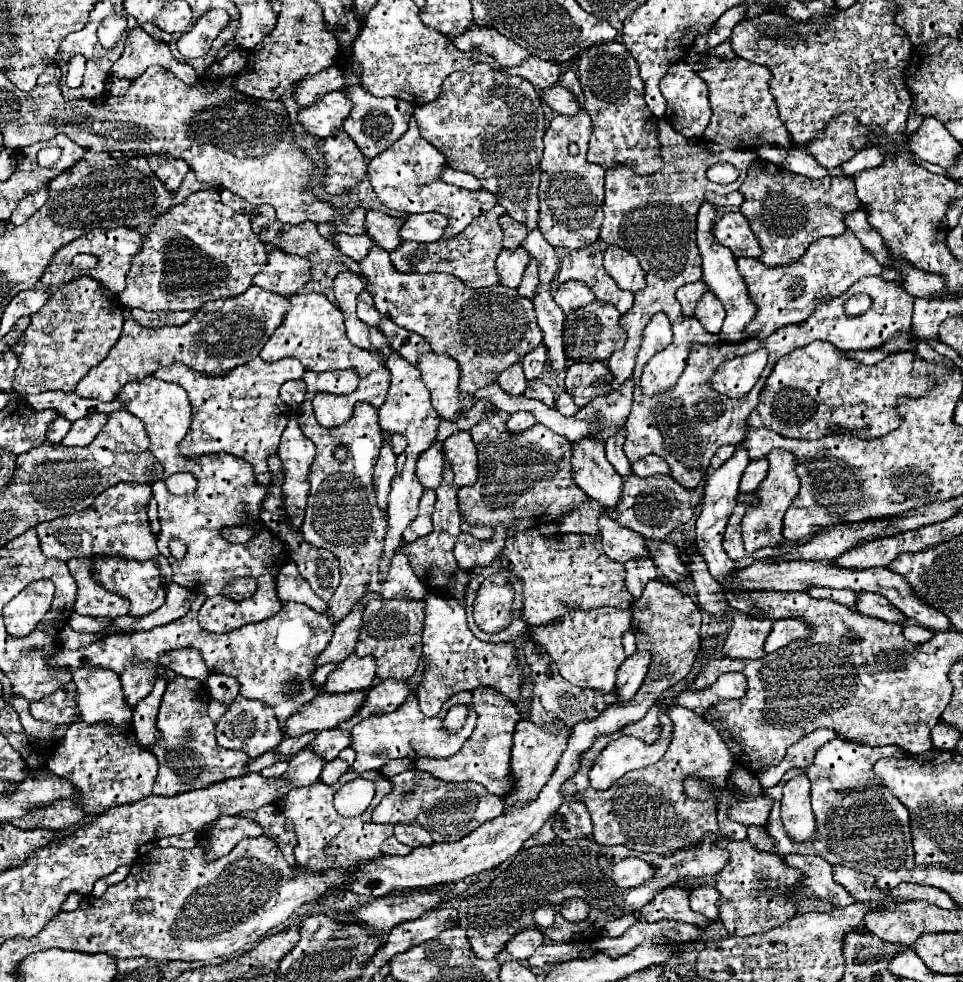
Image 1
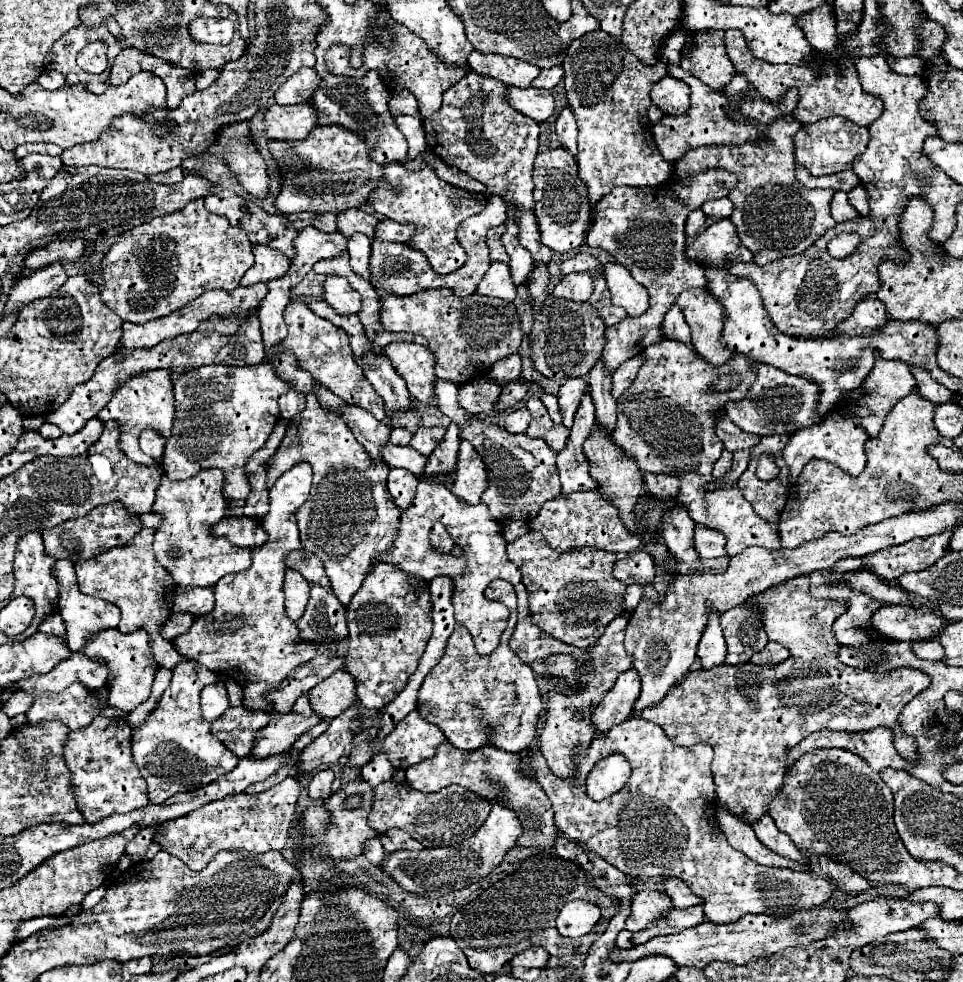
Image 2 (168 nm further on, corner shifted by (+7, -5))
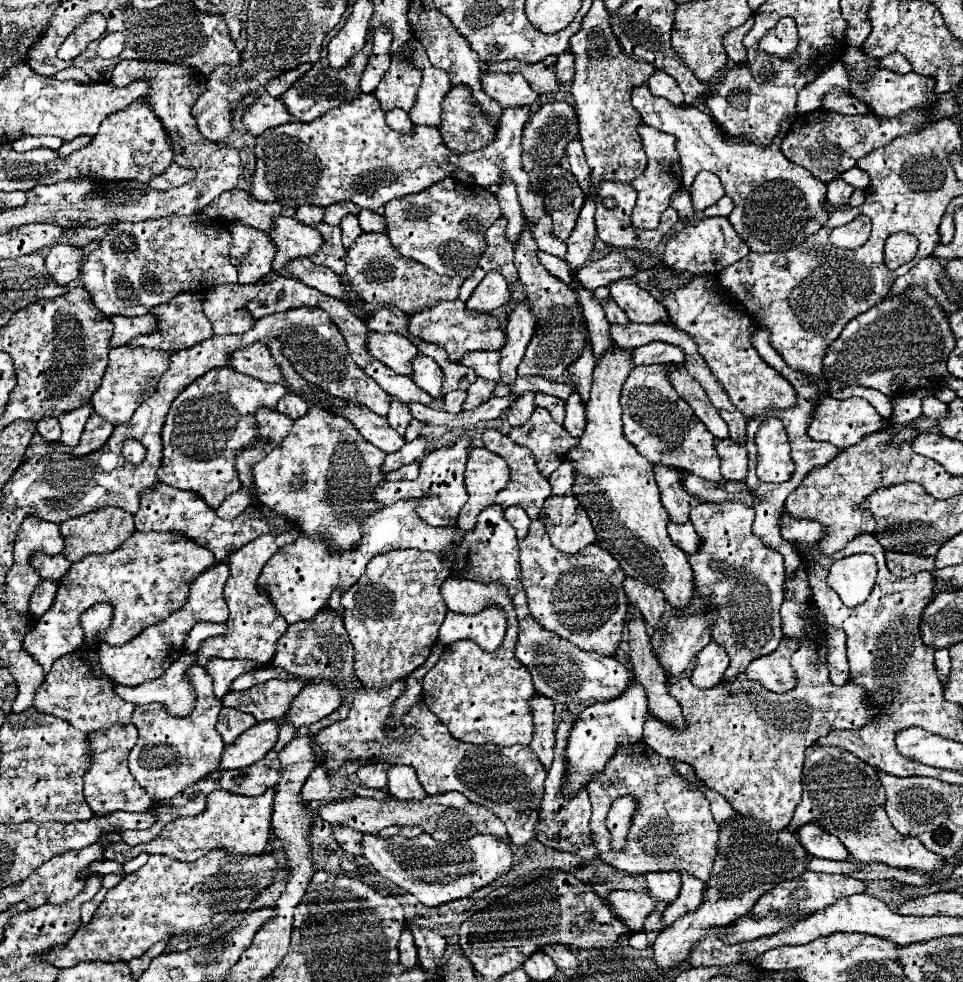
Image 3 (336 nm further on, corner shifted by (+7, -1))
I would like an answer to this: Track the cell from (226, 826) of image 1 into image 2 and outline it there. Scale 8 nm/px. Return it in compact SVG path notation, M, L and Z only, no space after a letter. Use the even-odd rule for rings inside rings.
M288 776L280 784L272 786L262 794L232 794L228 798L210 802L200 810L174 818L166 822L166 834L156 838L162 850L182 858L190 870L200 872L208 866L208 862L222 850L250 850L250 852L268 852L282 850L288 842L288 832L292 828L292 820L296 818L296 802L300 798L302 784L296 776Z

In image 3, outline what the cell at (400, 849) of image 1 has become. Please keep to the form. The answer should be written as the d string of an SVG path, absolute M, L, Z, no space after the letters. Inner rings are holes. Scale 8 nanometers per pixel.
M336 826L332 830L336 842L342 846L342 850L350 852L350 854L360 854L360 838L362 834L358 830L352 830L352 828L346 828L346 826Z

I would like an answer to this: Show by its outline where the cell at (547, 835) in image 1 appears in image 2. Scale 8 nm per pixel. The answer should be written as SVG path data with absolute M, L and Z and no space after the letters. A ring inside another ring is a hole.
M450 742L438 746L436 756L424 760L416 766L408 768L408 782L412 788L420 792L438 792L448 784L460 784L474 794L484 796L486 800L500 800L514 804L520 810L520 822L524 822L524 834L518 838L516 846L522 848L548 848L556 840L556 826L554 826L554 812L548 802L548 796L540 786L536 786L534 778L524 778L518 766L518 754L504 752L498 748L482 748L476 752L468 752L468 762L464 762L464 752L454 748Z

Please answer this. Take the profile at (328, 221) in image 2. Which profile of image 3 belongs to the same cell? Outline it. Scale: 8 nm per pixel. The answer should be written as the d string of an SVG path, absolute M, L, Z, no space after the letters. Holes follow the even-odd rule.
M302 204L296 208L296 220L298 222L304 222L306 226L316 226L322 222L322 216L324 216L324 208L320 206L310 206L310 204Z

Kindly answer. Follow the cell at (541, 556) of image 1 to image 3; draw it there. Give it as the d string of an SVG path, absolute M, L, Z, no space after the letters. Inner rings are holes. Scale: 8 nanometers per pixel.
M532 520L528 536L520 542L520 582L528 596L530 614L540 626L560 634L582 650L604 656L618 652L630 600L622 588L622 568L598 544L590 544L576 554L560 552L548 540L544 524Z

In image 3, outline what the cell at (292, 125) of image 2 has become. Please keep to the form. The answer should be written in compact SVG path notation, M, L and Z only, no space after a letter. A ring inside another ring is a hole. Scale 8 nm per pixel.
M262 94L260 98L256 98L242 114L242 122L252 136L258 136L264 130L286 124L290 120L292 118L284 110L284 104L278 98L272 98L268 94Z

